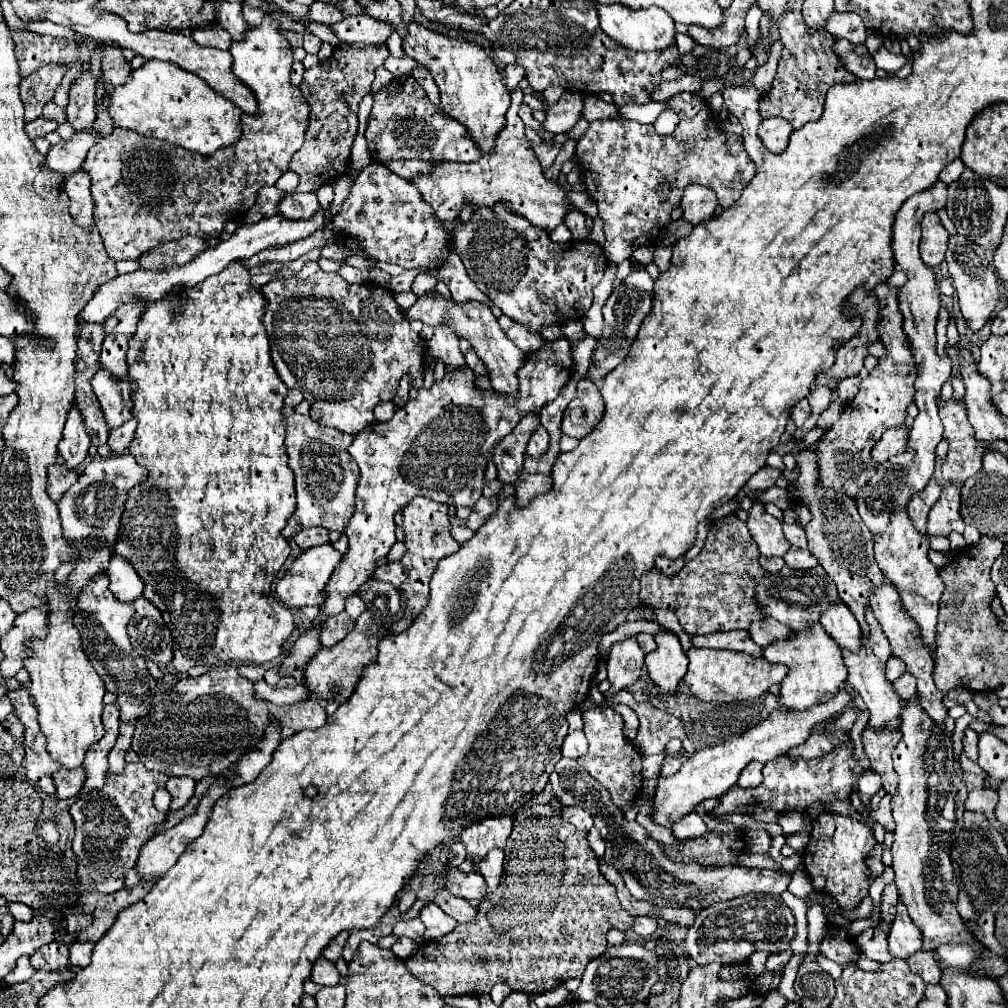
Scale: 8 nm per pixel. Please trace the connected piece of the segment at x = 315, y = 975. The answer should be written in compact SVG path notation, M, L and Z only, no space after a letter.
M318 957L314 967L312 967L312 973L310 973L310 979L316 983L316 985L322 985L322 987L332 987L332 985L338 985L338 969L332 961L324 959L324 957Z

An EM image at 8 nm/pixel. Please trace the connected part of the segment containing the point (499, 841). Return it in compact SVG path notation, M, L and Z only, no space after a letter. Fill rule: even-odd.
M494 815L490 819L480 819L478 823L470 823L458 835L458 841L464 843L468 851L468 859L478 867L478 861L486 857L492 847L504 847L506 839L512 831L514 815Z

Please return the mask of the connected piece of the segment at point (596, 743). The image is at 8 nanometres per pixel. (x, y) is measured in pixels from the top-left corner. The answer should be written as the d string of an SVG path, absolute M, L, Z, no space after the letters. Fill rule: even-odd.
M596 709L596 711L584 711L584 733L588 739L588 755L580 759L580 765L596 779L600 781L614 799L614 805L622 807L628 801L632 801L640 789L642 789L642 755L638 749L628 741L622 733L622 717L612 709Z

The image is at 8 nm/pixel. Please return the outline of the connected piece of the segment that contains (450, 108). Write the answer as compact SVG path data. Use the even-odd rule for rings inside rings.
M410 23L410 31L404 39L402 49L408 53L408 57L428 67L440 89L442 111L452 119L460 121L472 135L480 153L488 155L494 149L498 133L506 127L504 115L510 107L510 93L506 91L502 83L502 73L490 53L480 45L444 37L416 23Z

